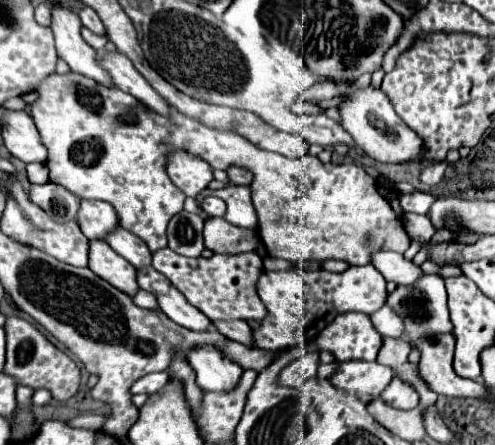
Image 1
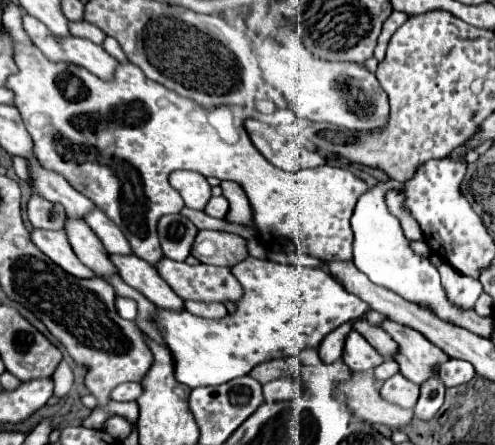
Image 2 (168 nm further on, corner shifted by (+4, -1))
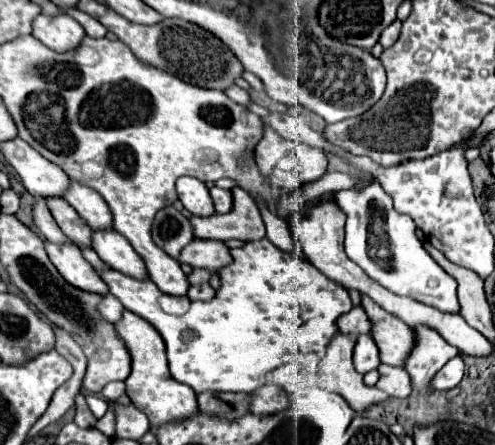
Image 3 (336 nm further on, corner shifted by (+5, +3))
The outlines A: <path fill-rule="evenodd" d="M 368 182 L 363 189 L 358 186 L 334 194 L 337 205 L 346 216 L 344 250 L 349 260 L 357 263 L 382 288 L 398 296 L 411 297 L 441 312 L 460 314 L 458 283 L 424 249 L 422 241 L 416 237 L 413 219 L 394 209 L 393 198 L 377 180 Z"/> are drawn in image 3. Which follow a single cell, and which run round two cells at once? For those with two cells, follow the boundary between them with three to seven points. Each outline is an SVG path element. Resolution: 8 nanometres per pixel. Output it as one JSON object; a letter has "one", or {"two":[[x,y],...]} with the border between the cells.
{"A":"one"}

